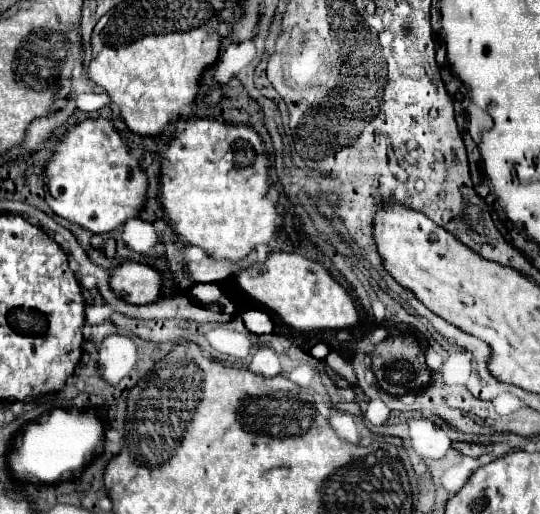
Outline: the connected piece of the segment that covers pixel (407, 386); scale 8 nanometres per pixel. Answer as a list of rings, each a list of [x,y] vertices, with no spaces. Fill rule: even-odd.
[[[389,336],[371,352],[373,358],[373,372],[377,376],[379,386],[391,396],[415,394],[421,392],[431,382],[431,370],[425,366],[425,352],[421,344],[411,336]]]

